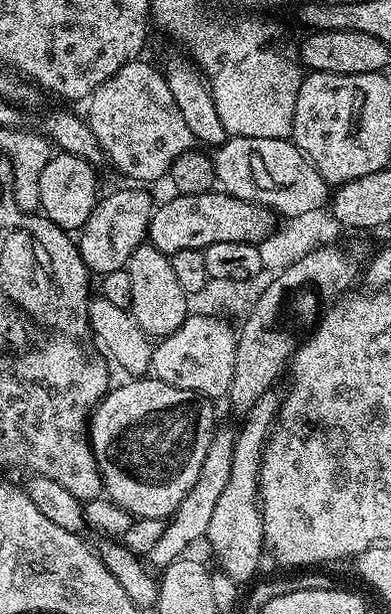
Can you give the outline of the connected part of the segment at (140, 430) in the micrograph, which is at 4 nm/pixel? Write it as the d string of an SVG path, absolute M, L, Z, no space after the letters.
M132 378L127 382L129 384L120 384L117 388L115 385L92 412L88 421L88 441L92 444L107 499L133 518L164 520L171 517L182 498L186 498L190 486L194 486L202 470L202 458L206 458L212 433L217 427L216 412L209 397L170 386L161 380Z

